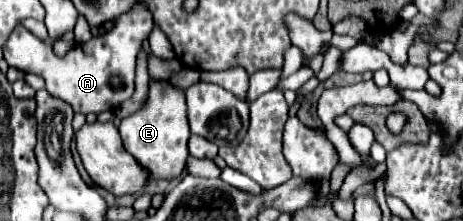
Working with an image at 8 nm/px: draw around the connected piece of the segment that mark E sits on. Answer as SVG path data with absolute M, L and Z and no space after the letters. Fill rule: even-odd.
M149 79L149 93L141 109L121 121L119 133L125 149L149 169L151 177L177 177L189 157L187 139L189 139L189 123L187 123L187 107L185 107L185 91L169 83L167 79Z

